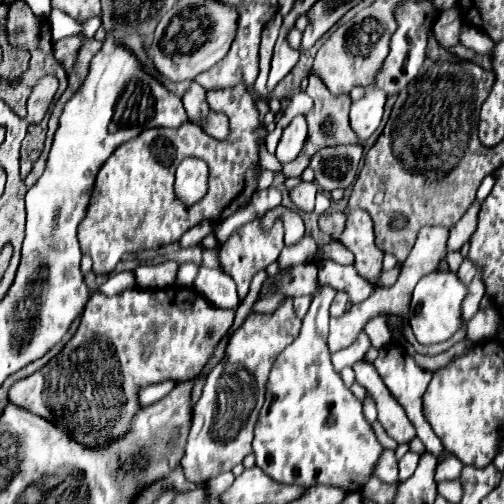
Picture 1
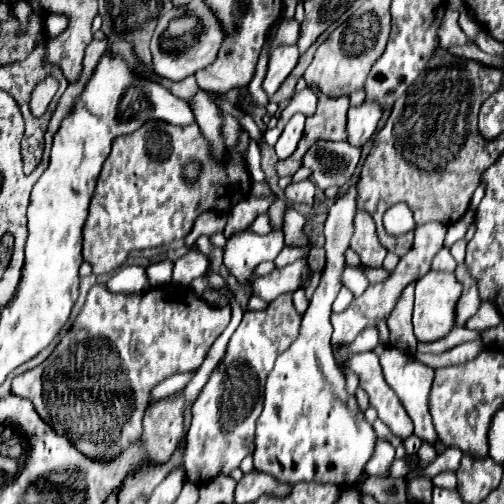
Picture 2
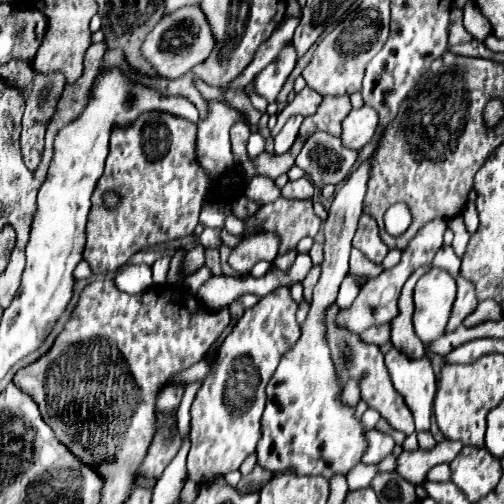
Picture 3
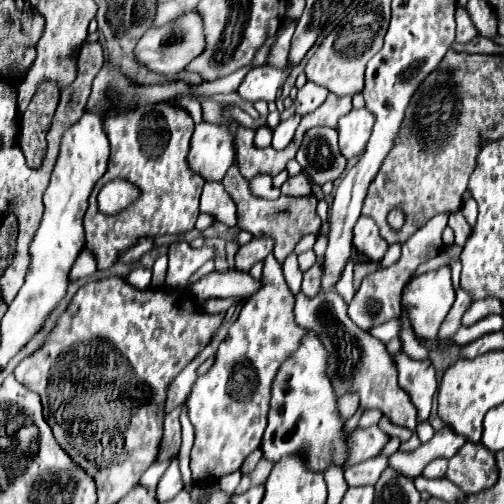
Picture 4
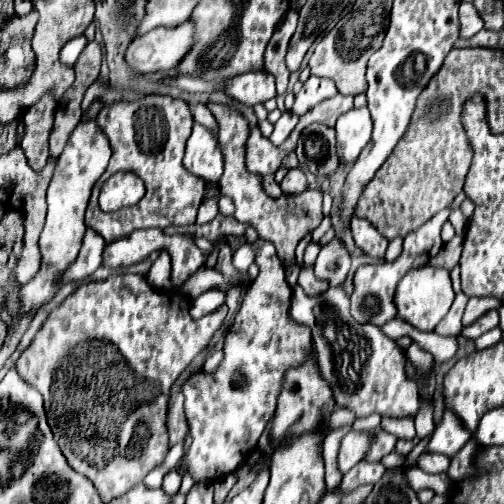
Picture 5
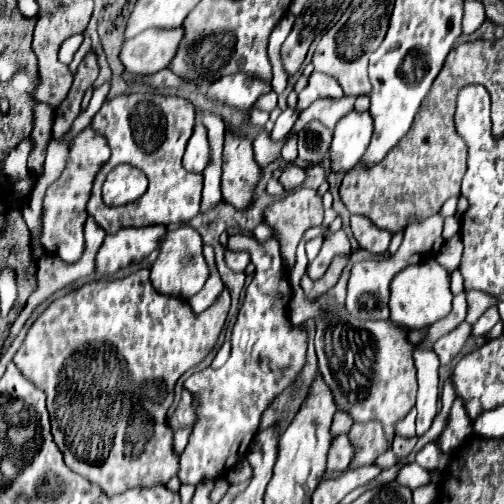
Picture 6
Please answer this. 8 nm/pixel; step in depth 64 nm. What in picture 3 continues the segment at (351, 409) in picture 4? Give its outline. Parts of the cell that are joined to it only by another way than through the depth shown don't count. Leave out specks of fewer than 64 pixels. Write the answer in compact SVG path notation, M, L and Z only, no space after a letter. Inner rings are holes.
M348 380L348 384L344 386L344 392L342 392L342 404L348 408L356 408L358 402L360 402L358 384L356 384L356 380Z

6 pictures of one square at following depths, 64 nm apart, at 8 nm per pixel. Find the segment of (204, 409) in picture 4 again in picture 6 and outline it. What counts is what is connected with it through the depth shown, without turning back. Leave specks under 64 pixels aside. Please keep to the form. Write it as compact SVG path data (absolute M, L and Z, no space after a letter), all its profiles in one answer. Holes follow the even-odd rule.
M238 233L229 237L227 248L246 250L256 266L256 274L246 288L244 304L232 328L232 354L228 362L218 370L210 370L210 376L190 376L184 382L184 388L196 394L198 418L180 456L178 478L182 484L192 486L224 476L226 470L246 456L248 446L258 432L262 412L272 398L296 378L306 362L306 332L294 328L286 318L292 288L280 258L278 240L262 244L253 236Z

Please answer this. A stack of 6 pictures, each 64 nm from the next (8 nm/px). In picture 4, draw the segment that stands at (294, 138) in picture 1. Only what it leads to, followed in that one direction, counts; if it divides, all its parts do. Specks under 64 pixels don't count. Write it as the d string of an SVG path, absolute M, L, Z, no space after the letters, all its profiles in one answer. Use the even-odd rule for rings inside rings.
M292 116L288 120L282 120L276 128L274 128L274 134L272 134L272 148L276 150L282 150L286 148L286 144L290 144L292 136L294 136L294 130L300 122L300 116Z

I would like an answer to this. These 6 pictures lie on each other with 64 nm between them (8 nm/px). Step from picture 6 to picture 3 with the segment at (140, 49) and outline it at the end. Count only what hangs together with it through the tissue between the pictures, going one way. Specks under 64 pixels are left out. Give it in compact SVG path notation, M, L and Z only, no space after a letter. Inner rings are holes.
M200 6L180 8L172 16L164 16L142 44L142 56L164 78L178 78L186 74L192 66L200 64L200 60L206 60L208 52L212 52L212 34Z

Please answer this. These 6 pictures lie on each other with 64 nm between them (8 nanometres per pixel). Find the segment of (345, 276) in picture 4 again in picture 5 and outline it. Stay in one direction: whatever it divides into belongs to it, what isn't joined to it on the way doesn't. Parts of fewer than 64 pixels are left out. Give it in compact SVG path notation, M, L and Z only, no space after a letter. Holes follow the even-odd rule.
M334 236L322 246L318 260L314 264L314 276L318 280L330 280L330 286L340 286L350 270L350 254L346 244Z

